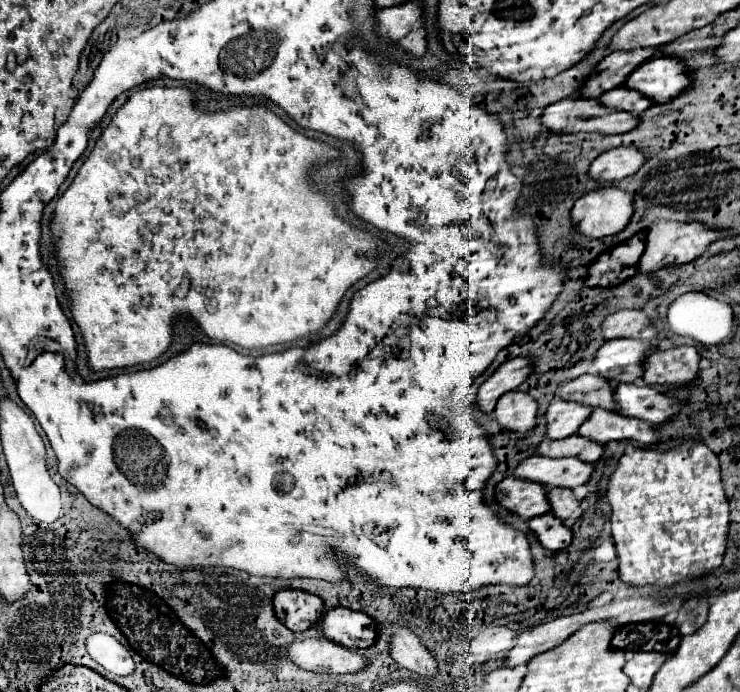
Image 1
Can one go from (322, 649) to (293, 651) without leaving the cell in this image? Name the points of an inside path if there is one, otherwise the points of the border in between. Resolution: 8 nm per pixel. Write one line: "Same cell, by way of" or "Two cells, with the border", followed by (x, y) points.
Same cell, by way of (307, 651)

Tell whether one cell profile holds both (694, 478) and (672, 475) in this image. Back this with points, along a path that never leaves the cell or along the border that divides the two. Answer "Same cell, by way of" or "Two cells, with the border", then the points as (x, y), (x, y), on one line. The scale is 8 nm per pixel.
Same cell, by way of (680, 482)

